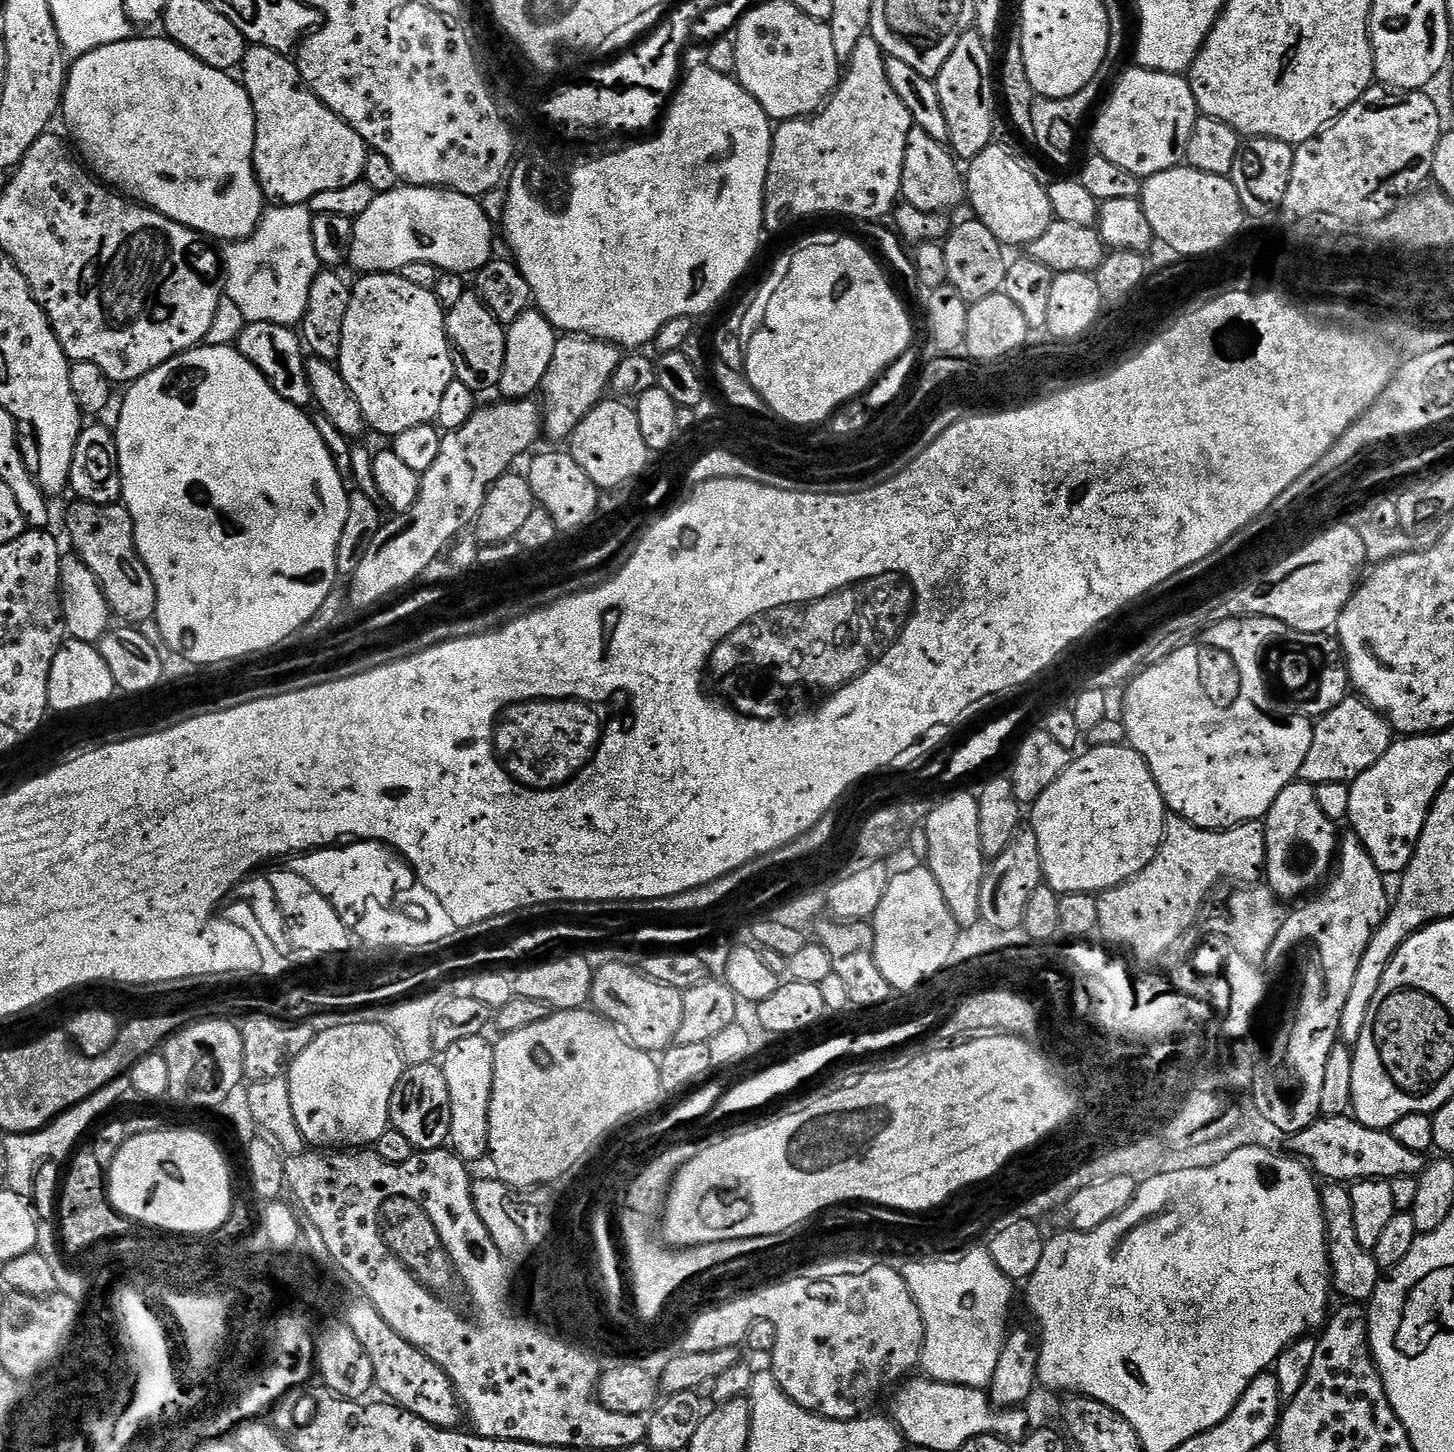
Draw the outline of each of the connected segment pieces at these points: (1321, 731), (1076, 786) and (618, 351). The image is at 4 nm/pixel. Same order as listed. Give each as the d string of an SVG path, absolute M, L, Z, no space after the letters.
M1349 694L1345 700L1338 702L1338 706L1334 706L1334 710L1330 710L1330 714L1315 721L1310 751L1306 753L1306 762L1302 762L1299 779L1313 786L1326 782L1351 785L1363 772L1370 770L1382 754L1386 754L1393 739L1394 729L1384 713L1371 708L1359 695Z
M1128 744L1094 746L1087 750L1086 754L1073 759L1067 770L1042 792L1029 811L1028 822L1038 840L1043 879L1060 895L1099 894L1124 884L1153 861L1164 840L1167 804L1145 759Z
M564 334L557 339L554 346L554 358L550 358L550 370L546 370L546 378L542 385L543 407L546 411L542 416L542 428L552 440L567 441L574 434L576 427L594 410L601 400L605 399L609 391L614 370L618 370L622 359L622 349L619 344L612 344L608 340L596 340L593 336L577 336Z

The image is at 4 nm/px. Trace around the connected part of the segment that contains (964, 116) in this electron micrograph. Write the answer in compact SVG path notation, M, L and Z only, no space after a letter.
M970 31L962 34L962 38L958 38L958 46L954 46L954 51L950 54L950 58L946 58L946 66L942 66L940 73L934 78L936 82L936 89L938 90L938 102L942 102L942 114L946 114L946 126L948 127L948 144L951 151L955 153L961 161L967 162L974 159L978 154L982 154L982 150L986 150L989 144L993 143L996 132L996 104L998 108L998 80L994 75L994 64L992 68L992 56L989 45L982 42L982 38L976 31Z

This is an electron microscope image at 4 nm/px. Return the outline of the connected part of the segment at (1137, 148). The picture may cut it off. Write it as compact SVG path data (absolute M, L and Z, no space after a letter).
M1131 67L1121 74L1116 85L1111 85L1112 93L1092 128L1092 144L1095 155L1130 170L1130 174L1147 178L1177 167L1184 160L1198 109L1183 75Z

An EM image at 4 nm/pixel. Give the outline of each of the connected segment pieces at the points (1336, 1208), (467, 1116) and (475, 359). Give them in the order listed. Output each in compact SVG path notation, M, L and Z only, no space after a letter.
M1328 1182L1320 1193L1324 1221L1328 1231L1328 1261L1332 1263L1332 1287L1335 1295L1345 1296L1348 1302L1367 1302L1382 1278L1382 1270L1372 1253L1367 1252L1358 1242L1354 1230L1354 1202L1350 1202L1350 1191L1343 1183Z
M487 1035L462 1038L442 1053L442 1067L446 1086L450 1089L450 1141L451 1151L461 1160L485 1159L490 1142L490 1098L494 1090L493 1041Z
M466 290L455 306L447 309L448 342L452 345L452 361L456 367L455 379L466 382L470 390L484 394L487 388L495 389L502 378L506 358L506 328L490 314L475 291Z

